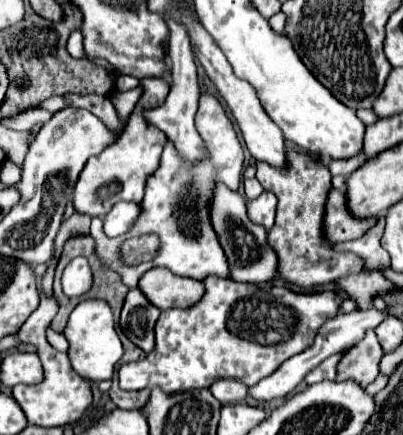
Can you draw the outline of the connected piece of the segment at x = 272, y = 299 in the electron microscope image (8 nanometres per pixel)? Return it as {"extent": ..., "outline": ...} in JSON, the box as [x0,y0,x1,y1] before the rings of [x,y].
{"extent":[119,277,341,393],"outline":[[[205,277],[203,281],[205,285],[205,293],[201,297],[201,301],[197,301],[197,305],[191,305],[189,309],[165,309],[161,311],[161,317],[155,325],[155,349],[143,359],[143,361],[135,361],[135,363],[125,363],[121,365],[119,369],[119,383],[121,383],[121,389],[129,389],[129,391],[139,391],[139,389],[145,389],[145,387],[161,387],[165,393],[177,393],[177,391],[189,391],[189,389],[203,389],[203,387],[211,387],[215,381],[219,379],[237,379],[241,383],[245,383],[247,387],[253,387],[257,385],[263,377],[271,375],[283,361],[287,361],[289,357],[301,353],[303,349],[307,349],[311,343],[313,343],[313,337],[317,335],[317,329],[329,319],[333,317],[337,311],[339,311],[339,303],[341,299],[331,293],[331,291],[325,291],[325,293],[295,293],[287,287],[265,287],[265,289],[259,289],[257,285],[245,285],[245,283],[237,283],[233,281],[231,277]]]}

